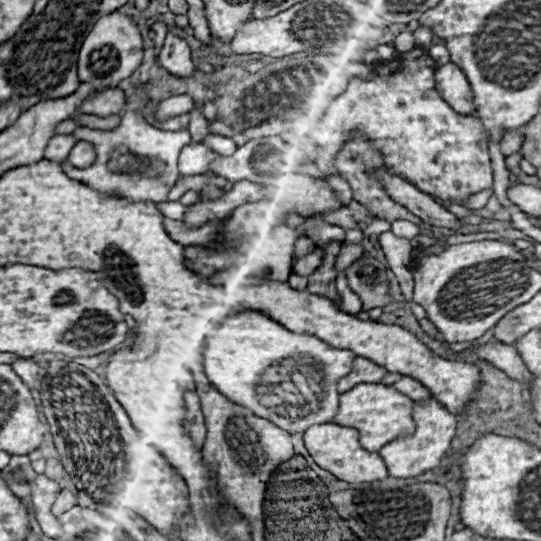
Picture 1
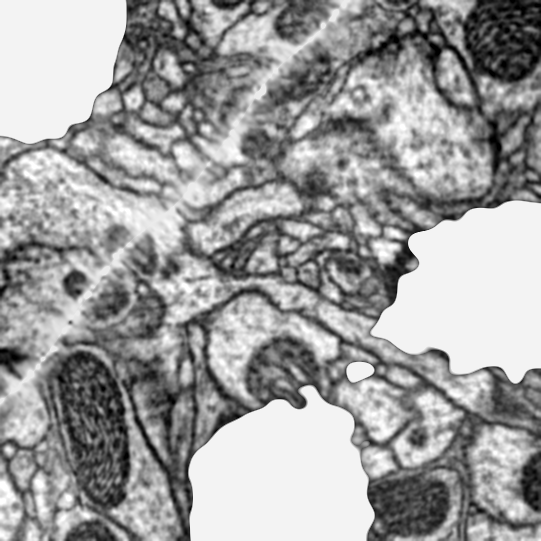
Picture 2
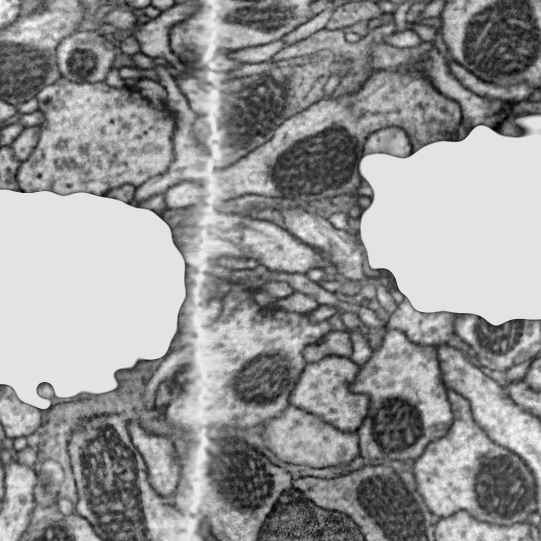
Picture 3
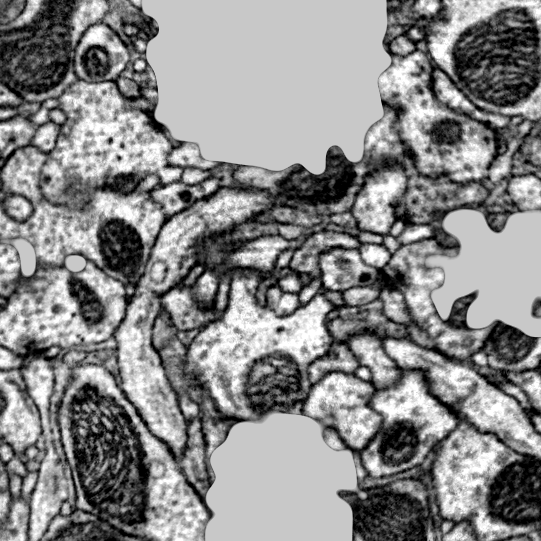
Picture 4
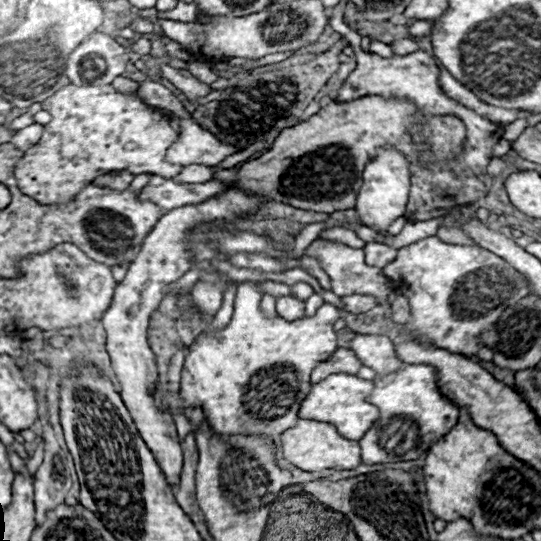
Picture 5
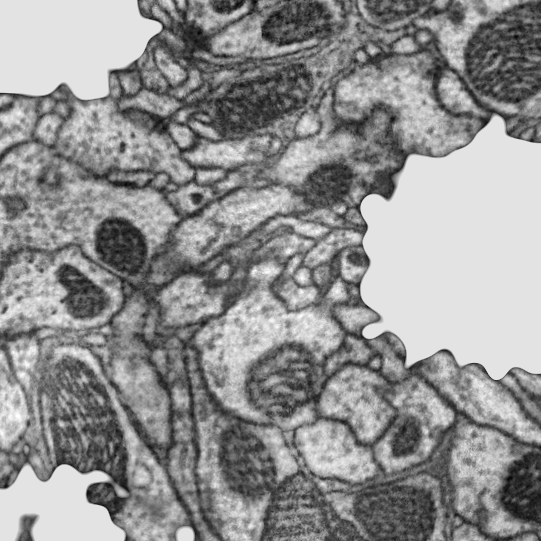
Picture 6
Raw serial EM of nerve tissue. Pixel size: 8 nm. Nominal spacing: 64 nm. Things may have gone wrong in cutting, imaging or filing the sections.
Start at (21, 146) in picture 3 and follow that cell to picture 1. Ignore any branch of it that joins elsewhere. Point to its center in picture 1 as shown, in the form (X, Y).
(58, 149)

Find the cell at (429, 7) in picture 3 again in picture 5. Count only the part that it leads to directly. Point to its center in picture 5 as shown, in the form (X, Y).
(421, 28)

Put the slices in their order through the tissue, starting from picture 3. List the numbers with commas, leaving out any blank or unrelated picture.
3, 5, 4, 6, 2, 1

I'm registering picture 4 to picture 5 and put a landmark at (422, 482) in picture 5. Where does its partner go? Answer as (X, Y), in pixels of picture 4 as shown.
(424, 487)

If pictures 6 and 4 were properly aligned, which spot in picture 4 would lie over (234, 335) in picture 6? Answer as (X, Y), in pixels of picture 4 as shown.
(230, 340)

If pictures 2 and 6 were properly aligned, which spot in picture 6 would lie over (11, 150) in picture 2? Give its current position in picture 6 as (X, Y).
(3, 144)

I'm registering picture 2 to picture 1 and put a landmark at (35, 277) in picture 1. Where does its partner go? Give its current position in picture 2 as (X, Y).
(45, 258)

